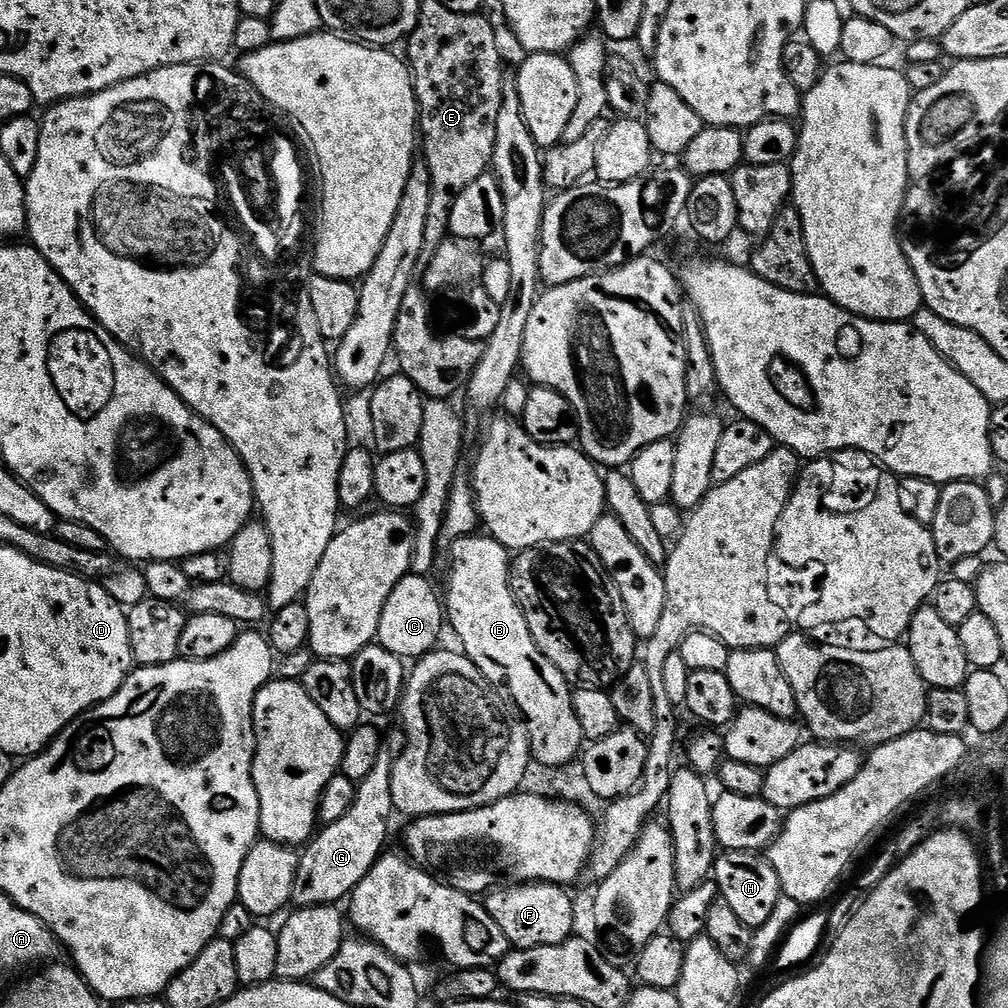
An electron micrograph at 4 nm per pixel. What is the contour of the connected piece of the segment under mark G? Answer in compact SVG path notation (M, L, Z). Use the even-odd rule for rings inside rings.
M396 726L389 736L387 733L381 739L378 762L374 762L374 770L370 770L370 774L366 774L366 778L357 783L354 806L350 806L350 811L338 822L323 825L299 853L300 865L294 878L296 908L339 905L339 900L347 901L358 882L362 882L362 878L370 874L370 870L385 851L388 827L391 826L392 816L396 812L392 775L396 758L403 748L404 729Z

